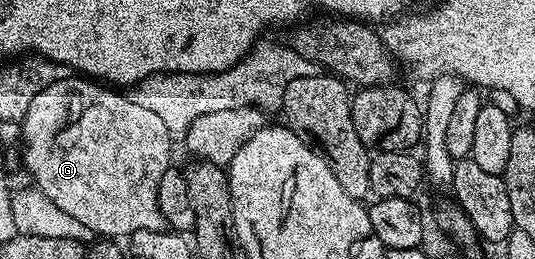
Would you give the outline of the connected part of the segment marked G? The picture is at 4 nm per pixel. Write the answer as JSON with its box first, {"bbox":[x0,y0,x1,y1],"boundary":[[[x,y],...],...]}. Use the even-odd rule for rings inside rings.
{"bbox":[20,77,172,237],"boundary":[[[67,77],[48,85],[48,89],[44,89],[36,95],[32,105],[28,107],[28,113],[20,120],[22,143],[26,146],[26,171],[34,178],[33,186],[41,191],[43,197],[48,201],[52,201],[52,205],[56,205],[56,209],[68,213],[68,217],[76,217],[76,221],[80,221],[80,225],[84,225],[87,232],[94,234],[95,231],[95,236],[98,237],[129,237],[140,229],[167,230],[164,213],[160,213],[160,205],[156,201],[156,191],[160,189],[160,177],[172,166],[172,159],[170,159],[172,136],[170,131],[164,129],[164,121],[160,121],[160,116],[150,112],[149,109],[144,109],[144,105],[136,105],[136,101],[132,101],[129,94],[123,93],[121,95],[118,92],[121,90],[110,85],[103,85],[90,77],[78,78],[82,79]]]}

